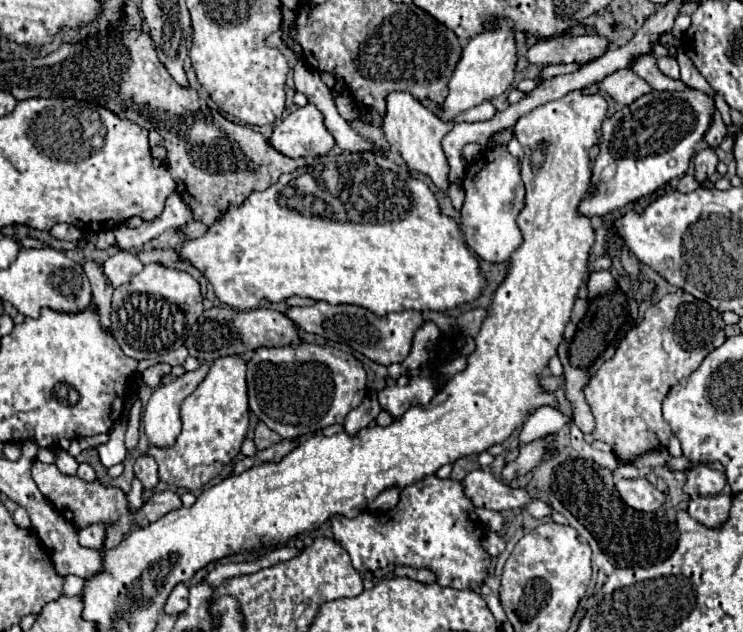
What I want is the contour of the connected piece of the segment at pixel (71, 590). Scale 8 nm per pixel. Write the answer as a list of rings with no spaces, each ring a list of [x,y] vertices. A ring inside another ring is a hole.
[[[67,576],[65,578],[65,584],[63,584],[63,594],[65,596],[79,596],[83,588],[83,580],[77,578],[77,576]]]

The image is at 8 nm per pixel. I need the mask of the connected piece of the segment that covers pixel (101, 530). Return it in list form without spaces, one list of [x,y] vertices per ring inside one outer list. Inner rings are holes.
[[[93,524],[87,528],[79,530],[79,544],[83,548],[93,548],[93,550],[101,550],[107,538],[107,526],[105,524]]]

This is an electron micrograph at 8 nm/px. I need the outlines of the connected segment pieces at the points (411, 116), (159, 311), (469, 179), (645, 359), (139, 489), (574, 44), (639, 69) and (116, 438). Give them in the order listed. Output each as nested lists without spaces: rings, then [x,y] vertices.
[[[391,92],[387,94],[387,110],[383,116],[383,132],[387,142],[403,156],[403,160],[407,162],[407,166],[411,170],[417,170],[421,174],[427,174],[435,186],[439,188],[447,188],[447,158],[441,150],[441,138],[451,130],[453,124],[445,124],[441,122],[427,106],[423,106],[413,94],[409,92]]]
[[[123,250],[109,256],[103,262],[103,270],[113,286],[121,284],[113,294],[111,332],[129,358],[157,358],[185,344],[193,324],[203,314],[201,286],[193,276],[183,270],[167,268],[159,262],[147,264],[143,268],[137,256]]]
[[[507,146],[489,148],[481,160],[473,162],[463,180],[465,200],[461,208],[461,228],[469,248],[485,262],[505,262],[523,242],[517,228],[517,216],[525,206],[525,184],[519,176],[519,160],[509,154]]]
[[[687,292],[667,294],[647,308],[645,318],[625,334],[615,356],[585,386],[585,400],[597,422],[593,438],[613,444],[615,454],[623,460],[635,460],[639,454],[657,446],[665,448],[671,428],[661,412],[663,398],[673,384],[693,374],[705,356],[723,340],[721,314]]]
[[[135,478],[133,480],[133,488],[131,488],[131,492],[127,494],[127,500],[129,500],[129,510],[131,512],[137,512],[137,510],[141,510],[141,506],[143,506],[143,486],[139,484],[139,480]]]
[[[599,34],[557,36],[539,40],[525,54],[529,64],[587,64],[607,52],[609,40]]]
[[[643,56],[643,60],[635,60],[633,72],[639,74],[643,80],[647,80],[653,86],[653,90],[679,90],[679,88],[685,88],[685,84],[681,80],[671,80],[655,68],[655,56]]]
[[[117,421],[109,431],[110,439],[107,444],[99,446],[99,458],[105,468],[121,464],[127,455],[124,436],[127,424],[124,421]]]

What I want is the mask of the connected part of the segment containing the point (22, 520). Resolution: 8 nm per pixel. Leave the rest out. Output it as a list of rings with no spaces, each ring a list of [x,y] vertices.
[[[17,506],[17,510],[13,512],[13,520],[19,528],[31,528],[31,518],[29,518],[29,512],[23,508],[23,506]]]

